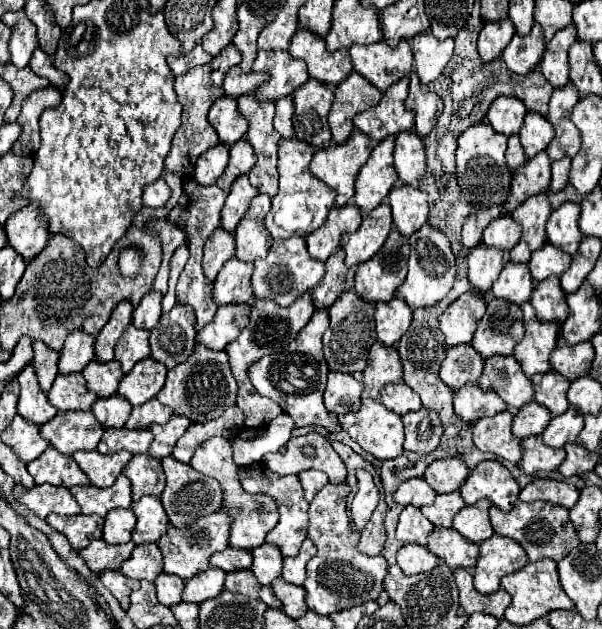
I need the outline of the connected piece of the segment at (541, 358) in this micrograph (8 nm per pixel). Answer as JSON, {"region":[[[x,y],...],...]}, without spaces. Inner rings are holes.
{"region":[[[529,302],[521,304],[523,310],[523,324],[525,324],[525,338],[515,346],[515,358],[519,360],[527,378],[537,372],[549,372],[551,362],[549,356],[557,346],[559,324],[557,322],[539,322]]]}

